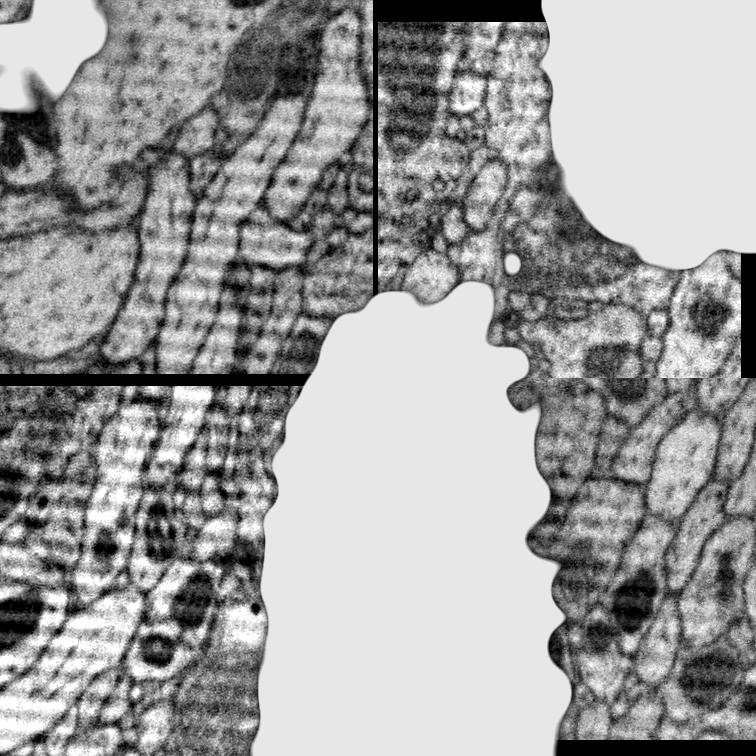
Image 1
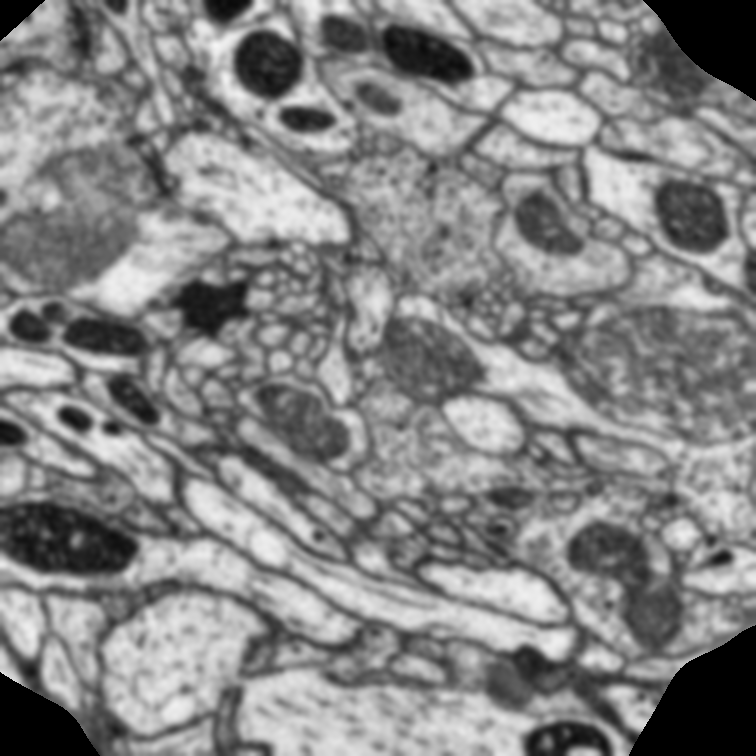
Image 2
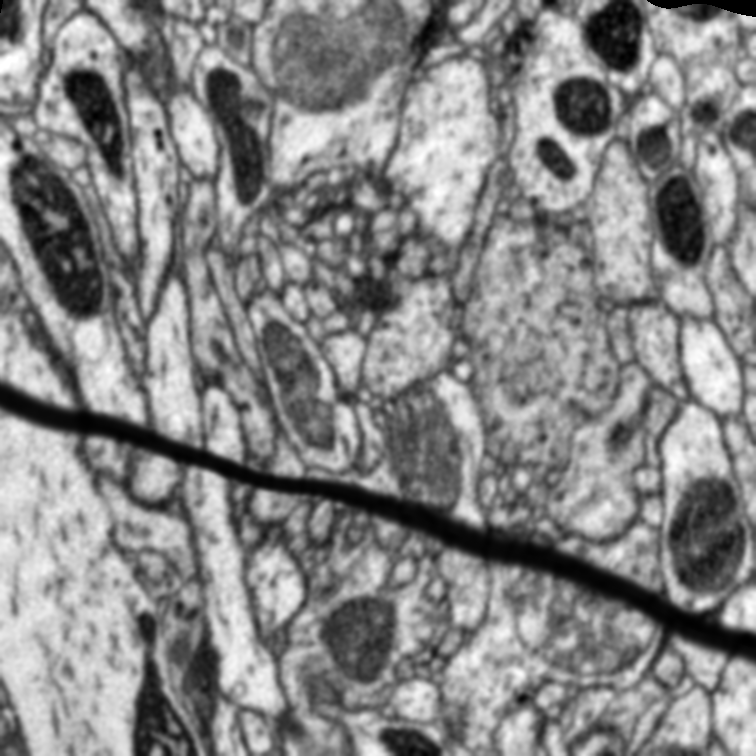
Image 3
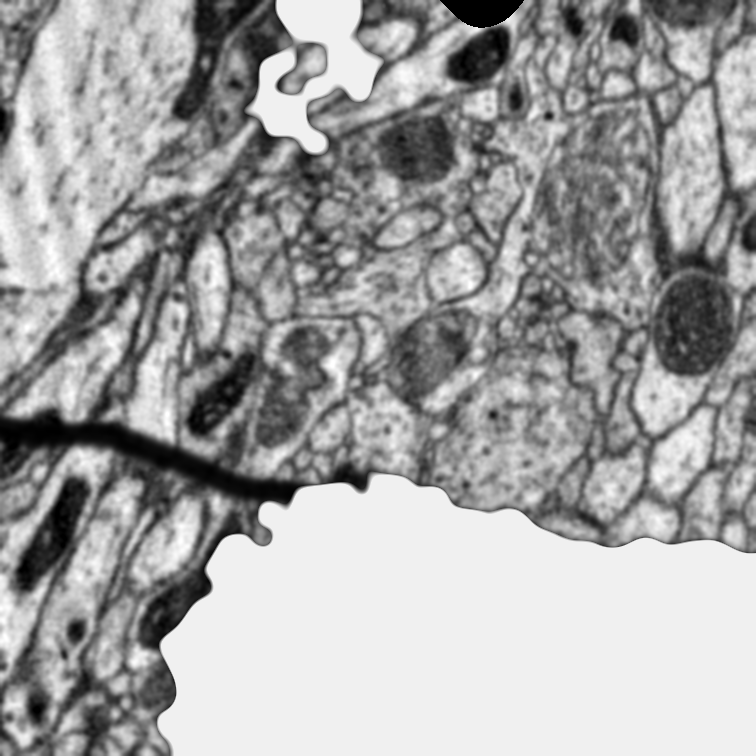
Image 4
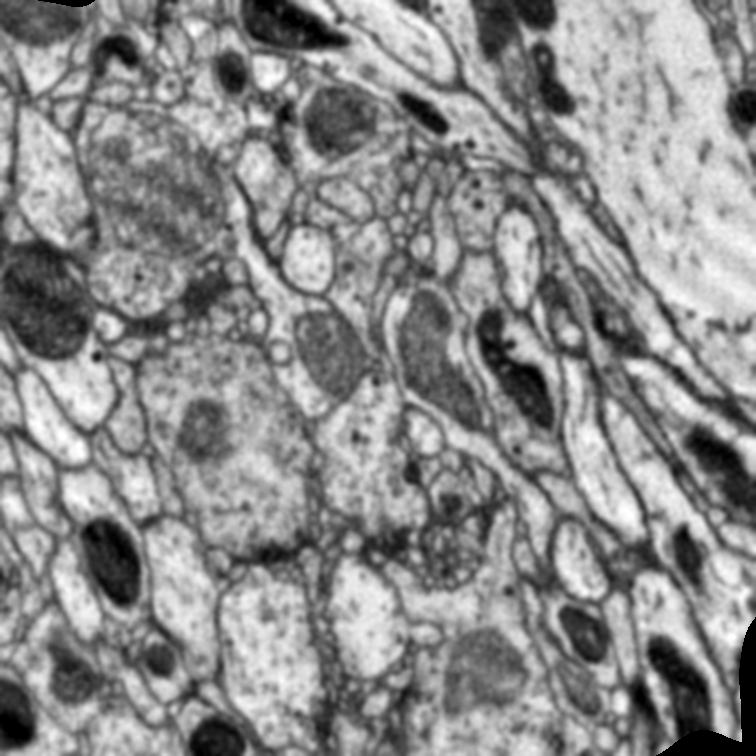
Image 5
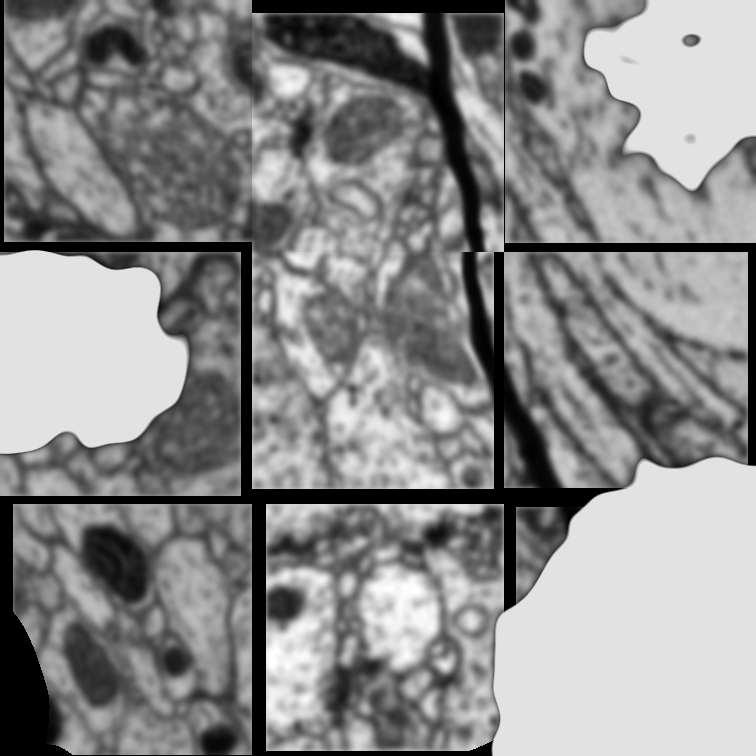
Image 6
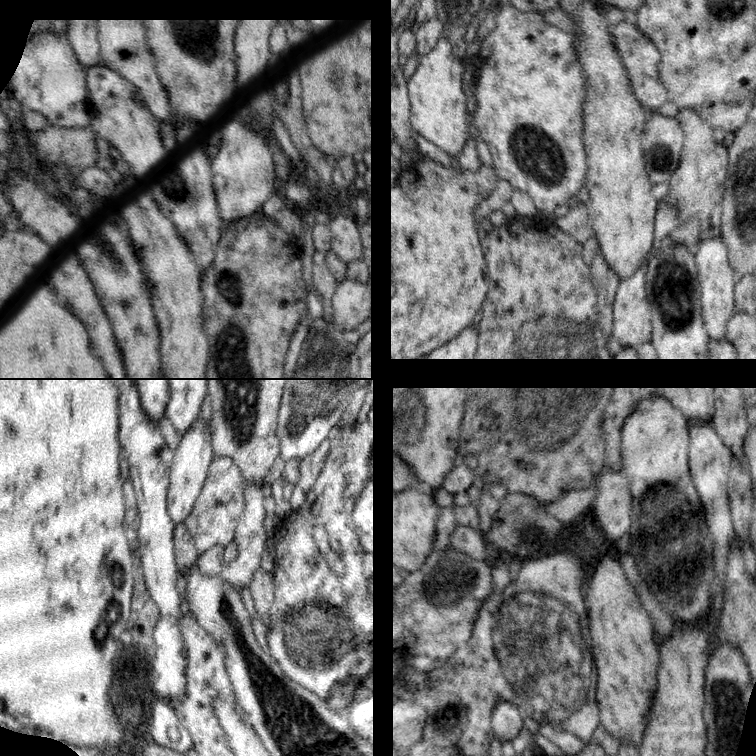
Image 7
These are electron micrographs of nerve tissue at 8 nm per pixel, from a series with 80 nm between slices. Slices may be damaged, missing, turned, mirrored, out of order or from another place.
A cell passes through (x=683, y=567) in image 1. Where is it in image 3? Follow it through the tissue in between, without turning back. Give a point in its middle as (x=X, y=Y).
(x=735, y=312)

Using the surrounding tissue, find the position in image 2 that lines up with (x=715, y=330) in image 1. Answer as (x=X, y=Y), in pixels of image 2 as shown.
(x=685, y=196)

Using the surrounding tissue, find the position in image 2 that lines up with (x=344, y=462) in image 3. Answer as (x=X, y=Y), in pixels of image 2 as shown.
(x=378, y=445)

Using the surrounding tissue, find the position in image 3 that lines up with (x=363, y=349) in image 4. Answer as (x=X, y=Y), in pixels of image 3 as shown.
(x=367, y=442)

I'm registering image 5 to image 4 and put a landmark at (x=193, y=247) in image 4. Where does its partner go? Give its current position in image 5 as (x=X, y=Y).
(x=534, y=235)

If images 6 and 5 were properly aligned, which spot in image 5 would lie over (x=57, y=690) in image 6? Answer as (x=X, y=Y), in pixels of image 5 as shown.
(x=28, y=685)

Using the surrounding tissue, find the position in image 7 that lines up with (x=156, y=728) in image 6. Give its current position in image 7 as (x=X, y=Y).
(x=707, y=99)

